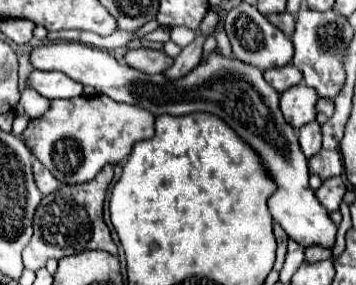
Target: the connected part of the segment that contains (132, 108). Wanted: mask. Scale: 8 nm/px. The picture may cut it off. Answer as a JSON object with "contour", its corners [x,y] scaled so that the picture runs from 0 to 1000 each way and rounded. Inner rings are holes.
{"contour":[[[295,333],[149,347],[143,382],[87,418],[65,460],[65,495],[81,530],[183,649],[256,635],[301,572],[340,572],[385,495],[435,474],[435,411],[385,368],[329,361]]]}

